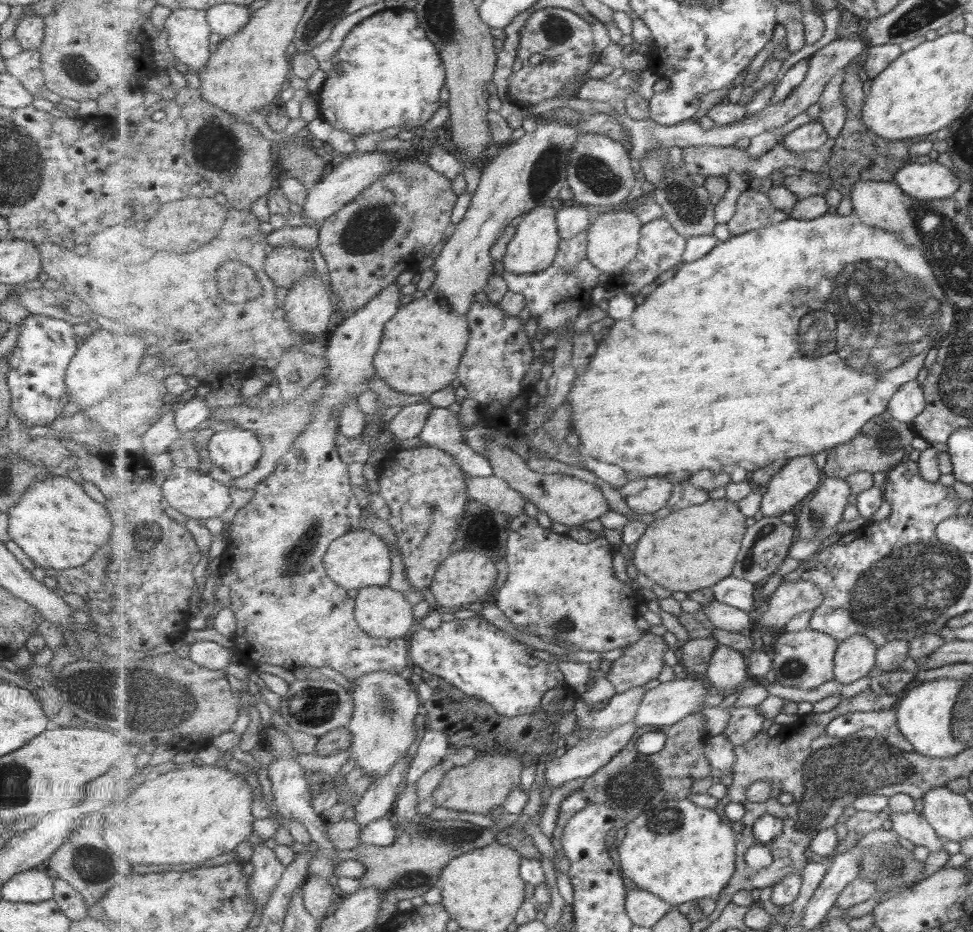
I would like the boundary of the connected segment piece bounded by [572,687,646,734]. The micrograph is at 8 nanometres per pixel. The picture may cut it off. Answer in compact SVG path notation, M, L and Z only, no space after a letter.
M635 687L627 692L615 693L607 705L598 710L592 710L590 705L577 699L573 714L577 718L577 729L590 728L593 731L610 731L612 728L634 721L639 707L646 697L643 687Z

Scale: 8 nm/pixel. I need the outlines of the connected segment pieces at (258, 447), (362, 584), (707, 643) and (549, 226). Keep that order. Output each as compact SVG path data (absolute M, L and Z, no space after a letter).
M238 428L217 432L207 449L211 462L232 478L250 473L264 453L264 446L255 433Z
M363 528L344 534L333 542L325 556L327 575L346 589L385 586L391 580L391 554L385 539Z
M715 637L709 639L689 639L680 644L678 655L682 659L682 666L687 671L694 671L703 678L708 671L710 658L714 650L721 645Z
M556 205L536 206L523 215L523 220L518 224L517 232L502 260L505 269L514 271L514 274L534 274L547 270L554 264L562 241L557 215Z

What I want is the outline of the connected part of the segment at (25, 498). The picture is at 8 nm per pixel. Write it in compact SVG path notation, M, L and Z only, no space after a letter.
M47 475L25 489L9 510L7 534L35 566L56 572L85 564L109 538L111 520L105 508L93 502L79 484L67 476Z

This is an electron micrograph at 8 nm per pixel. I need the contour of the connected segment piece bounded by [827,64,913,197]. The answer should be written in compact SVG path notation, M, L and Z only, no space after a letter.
M849 64L846 67L846 73L842 91L847 105L847 122L831 148L832 157L828 162L830 168L827 173L833 181L832 188L839 191L841 195L851 197L854 186L862 180L894 182L896 180L895 175L899 170L911 162L908 157L908 148L913 142L909 139L906 142L906 139L899 141L883 138L870 130L864 123L866 96L863 82L853 65Z

